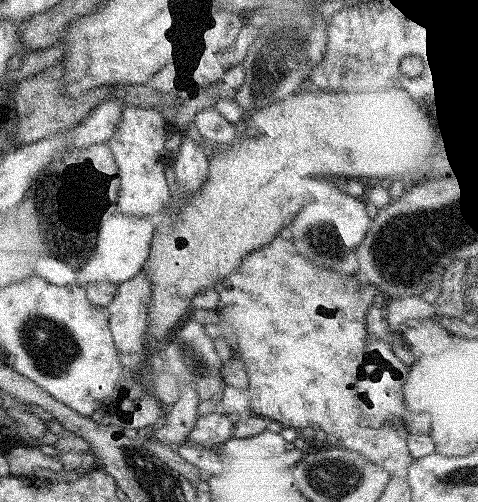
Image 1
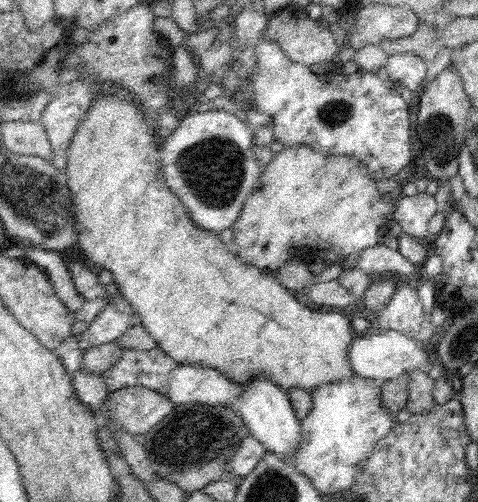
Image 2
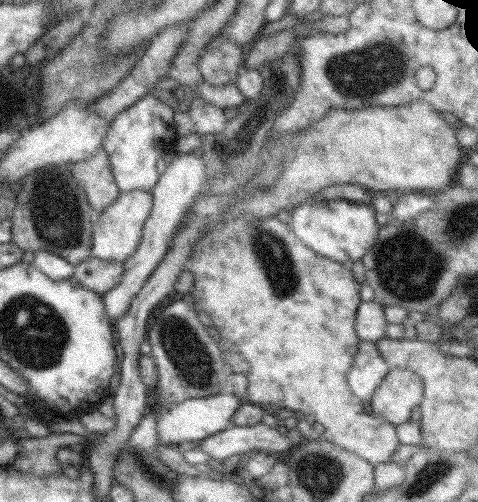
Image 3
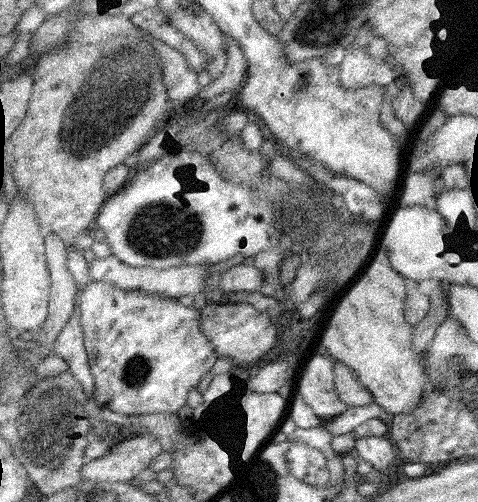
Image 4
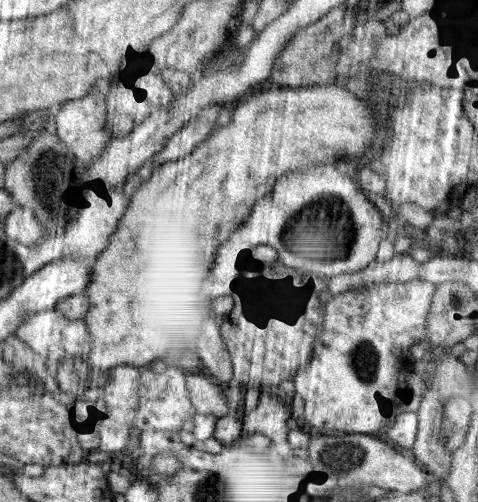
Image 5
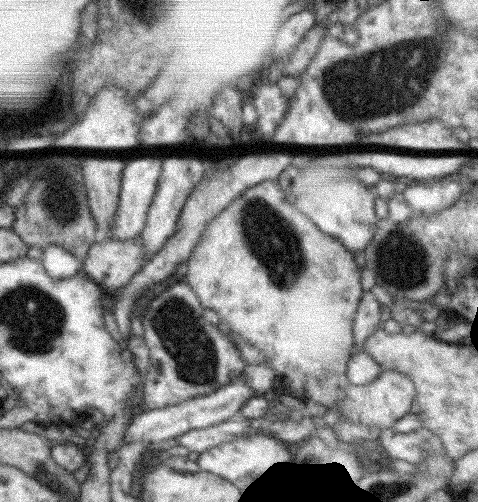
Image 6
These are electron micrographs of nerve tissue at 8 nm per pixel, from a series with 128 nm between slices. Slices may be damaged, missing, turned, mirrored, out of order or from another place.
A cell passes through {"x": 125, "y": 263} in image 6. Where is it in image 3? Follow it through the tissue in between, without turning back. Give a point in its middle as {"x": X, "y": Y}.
{"x": 97, "y": 275}

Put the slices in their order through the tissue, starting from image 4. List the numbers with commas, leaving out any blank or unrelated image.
4, 5, 2, 1, 3, 6

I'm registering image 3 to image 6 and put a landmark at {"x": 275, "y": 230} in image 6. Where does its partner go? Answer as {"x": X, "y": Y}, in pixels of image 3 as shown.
{"x": 275, "y": 248}

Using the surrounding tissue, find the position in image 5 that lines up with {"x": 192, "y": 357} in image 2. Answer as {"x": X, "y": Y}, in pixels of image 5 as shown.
{"x": 137, "y": 196}

